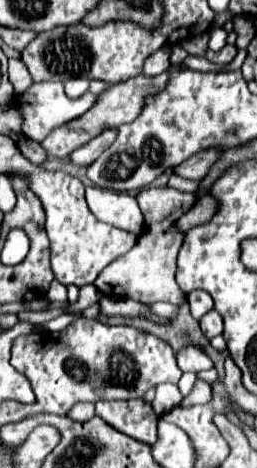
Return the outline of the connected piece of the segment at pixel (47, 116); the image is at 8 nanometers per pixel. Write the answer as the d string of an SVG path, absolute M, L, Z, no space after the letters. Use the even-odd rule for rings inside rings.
M40 81L40 83L32 83L20 97L18 97L20 103L26 103L30 109L24 113L24 129L22 133L34 141L42 141L52 129L64 125L66 121L72 121L76 117L80 117L80 113L86 113L94 101L96 101L96 95L92 93L84 93L80 99L70 99L66 93L64 93L64 87L60 81ZM34 133L34 135L32 135Z

